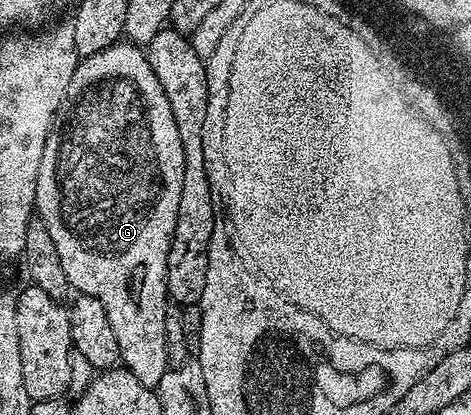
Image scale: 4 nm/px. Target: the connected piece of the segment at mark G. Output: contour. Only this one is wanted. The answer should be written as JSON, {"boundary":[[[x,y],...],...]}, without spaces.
{"boundary":[[[133,43],[126,45],[110,45],[99,53],[91,52],[78,62],[72,75],[72,83],[68,83],[68,91],[62,100],[62,106],[54,115],[54,122],[48,131],[48,139],[44,143],[44,155],[40,158],[40,175],[36,175],[37,216],[44,219],[44,227],[48,227],[48,235],[52,235],[52,243],[56,243],[56,255],[60,255],[60,264],[64,267],[64,275],[68,275],[71,290],[81,295],[92,295],[104,303],[104,311],[108,311],[108,320],[112,323],[112,332],[120,342],[121,364],[144,387],[157,390],[160,379],[164,379],[168,368],[168,351],[164,347],[164,315],[168,298],[166,296],[166,264],[168,251],[176,231],[176,215],[180,211],[180,186],[184,184],[184,147],[180,143],[180,131],[176,127],[176,115],[172,107],[168,107],[168,95],[164,95],[164,87],[160,87],[160,79],[156,79],[156,71],[148,63],[145,52]]]}

